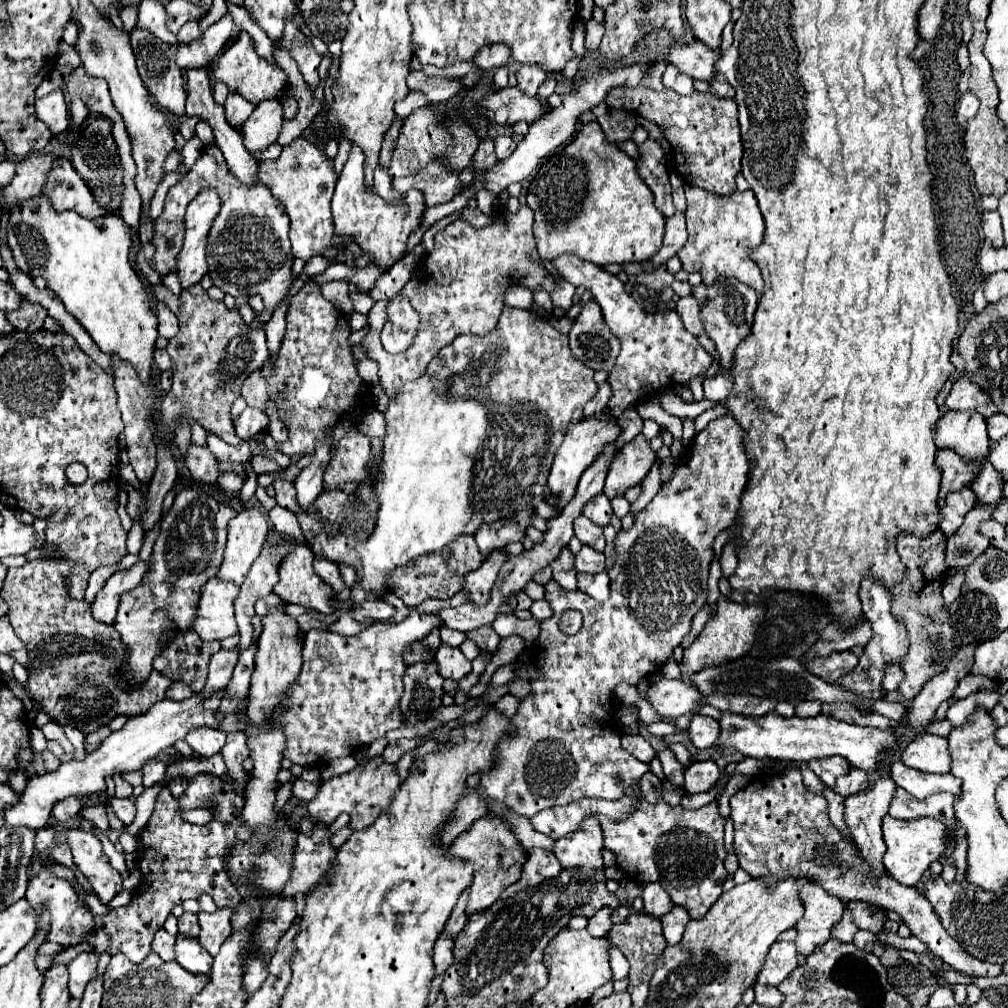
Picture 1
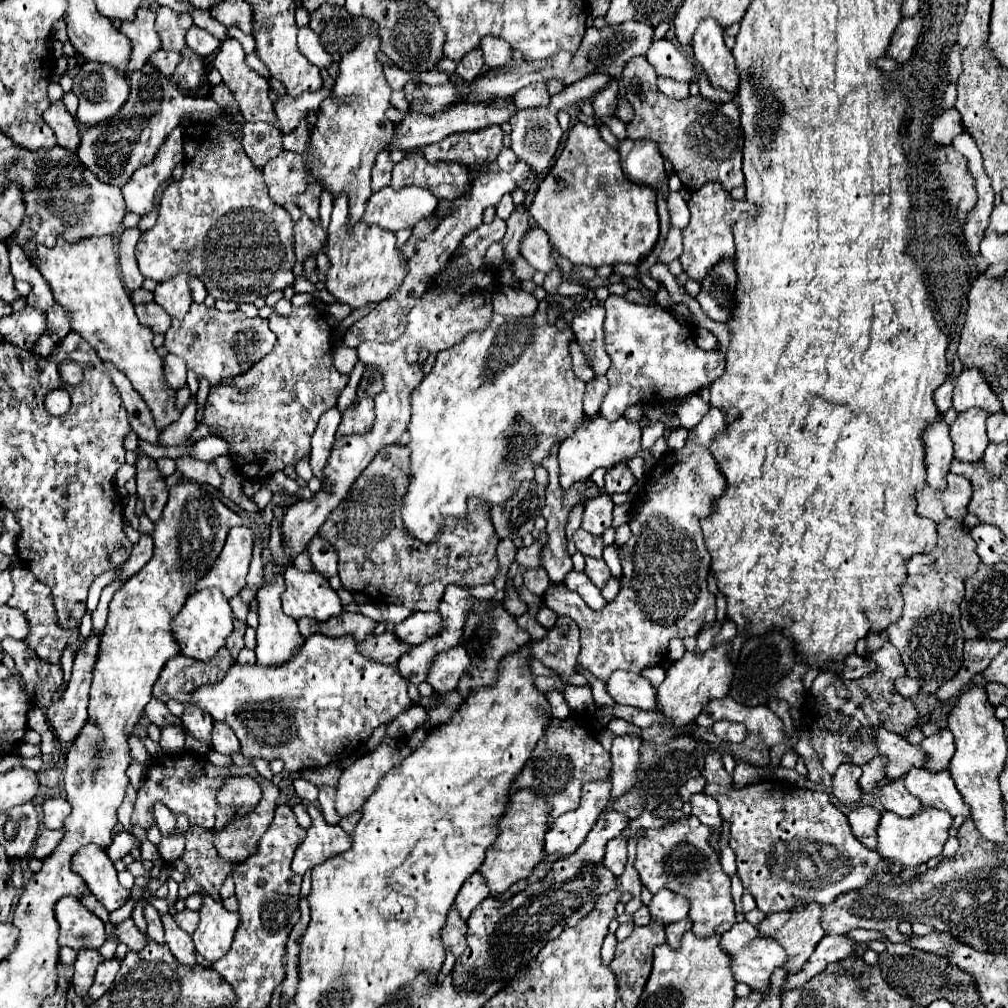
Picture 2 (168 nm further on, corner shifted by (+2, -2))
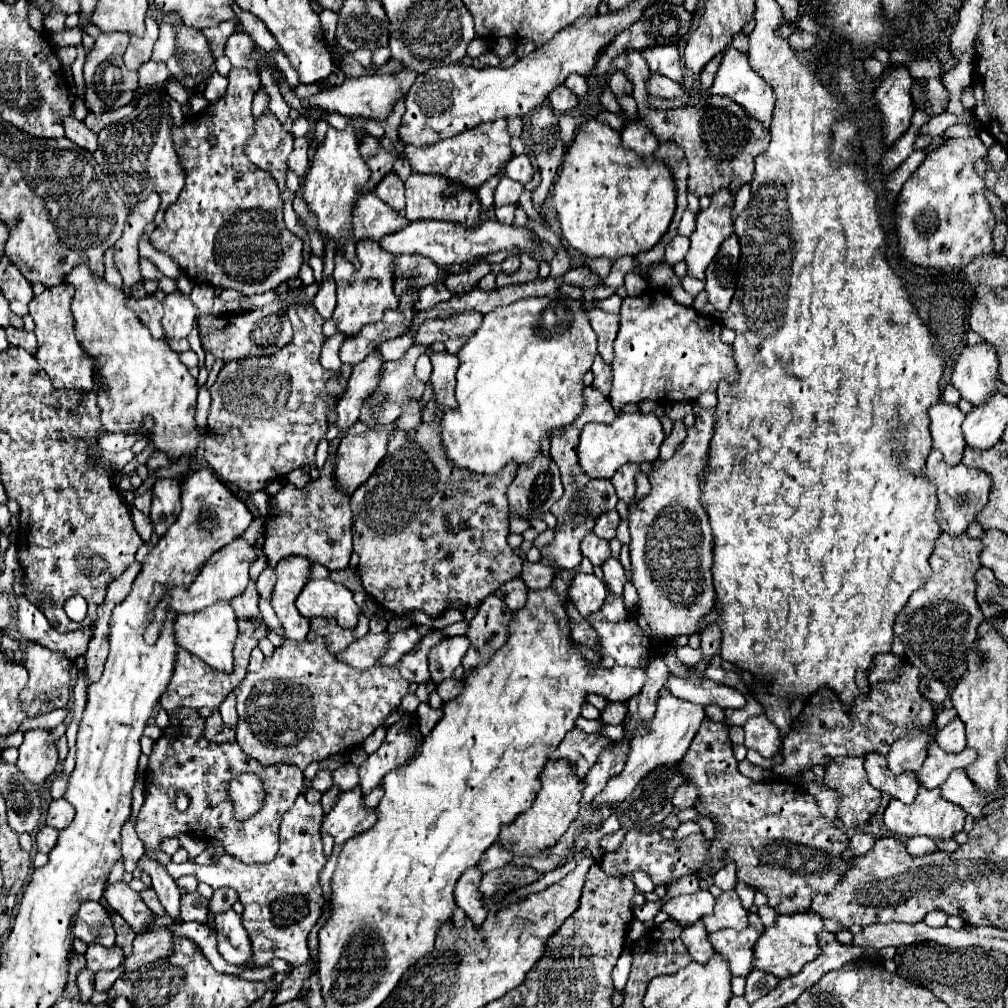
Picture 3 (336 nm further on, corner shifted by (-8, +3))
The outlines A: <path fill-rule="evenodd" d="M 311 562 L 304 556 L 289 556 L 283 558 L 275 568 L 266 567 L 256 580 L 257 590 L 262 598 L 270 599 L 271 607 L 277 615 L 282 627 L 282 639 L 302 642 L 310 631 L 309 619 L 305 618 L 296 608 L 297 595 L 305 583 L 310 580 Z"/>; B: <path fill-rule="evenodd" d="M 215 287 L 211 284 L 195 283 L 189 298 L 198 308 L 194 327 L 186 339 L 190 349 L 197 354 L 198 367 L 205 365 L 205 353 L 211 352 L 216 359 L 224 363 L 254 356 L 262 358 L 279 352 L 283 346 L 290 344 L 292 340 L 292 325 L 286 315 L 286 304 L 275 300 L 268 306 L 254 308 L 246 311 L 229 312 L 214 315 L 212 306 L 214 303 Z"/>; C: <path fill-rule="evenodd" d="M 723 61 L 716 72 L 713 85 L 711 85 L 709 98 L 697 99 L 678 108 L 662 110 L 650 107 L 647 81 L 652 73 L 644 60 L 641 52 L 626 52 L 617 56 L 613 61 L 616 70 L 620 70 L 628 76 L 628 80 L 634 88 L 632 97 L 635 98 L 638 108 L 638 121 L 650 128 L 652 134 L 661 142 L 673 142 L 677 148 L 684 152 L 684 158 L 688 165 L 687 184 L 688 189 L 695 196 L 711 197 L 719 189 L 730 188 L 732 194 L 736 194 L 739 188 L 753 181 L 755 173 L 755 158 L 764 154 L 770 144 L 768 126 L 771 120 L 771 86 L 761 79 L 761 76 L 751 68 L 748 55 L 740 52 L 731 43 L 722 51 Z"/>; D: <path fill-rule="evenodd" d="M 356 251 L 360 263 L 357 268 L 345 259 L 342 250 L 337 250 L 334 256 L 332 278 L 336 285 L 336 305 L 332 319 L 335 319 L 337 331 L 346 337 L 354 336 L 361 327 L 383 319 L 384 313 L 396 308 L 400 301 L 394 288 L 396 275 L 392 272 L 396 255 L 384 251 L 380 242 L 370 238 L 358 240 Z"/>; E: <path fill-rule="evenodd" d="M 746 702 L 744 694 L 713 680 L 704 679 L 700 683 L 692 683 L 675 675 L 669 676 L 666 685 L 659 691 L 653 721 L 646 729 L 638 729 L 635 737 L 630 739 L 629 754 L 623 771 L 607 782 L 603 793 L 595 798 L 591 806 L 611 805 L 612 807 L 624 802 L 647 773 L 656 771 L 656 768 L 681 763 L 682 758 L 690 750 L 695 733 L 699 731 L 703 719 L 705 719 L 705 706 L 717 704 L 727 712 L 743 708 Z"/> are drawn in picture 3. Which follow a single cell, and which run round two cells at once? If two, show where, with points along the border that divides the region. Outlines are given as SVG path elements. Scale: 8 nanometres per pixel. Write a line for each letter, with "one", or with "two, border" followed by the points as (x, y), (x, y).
A: two, border (274, 568), (275, 583), (272, 587), (270, 598)
B: two, border (198, 309), (196, 329), (201, 348), (205, 352)
C: two, border (711, 95), (717, 94), (732, 98), (767, 129)
D: one
E: two, border (665, 685), (672, 694), (692, 703), (699, 703), (703, 707)

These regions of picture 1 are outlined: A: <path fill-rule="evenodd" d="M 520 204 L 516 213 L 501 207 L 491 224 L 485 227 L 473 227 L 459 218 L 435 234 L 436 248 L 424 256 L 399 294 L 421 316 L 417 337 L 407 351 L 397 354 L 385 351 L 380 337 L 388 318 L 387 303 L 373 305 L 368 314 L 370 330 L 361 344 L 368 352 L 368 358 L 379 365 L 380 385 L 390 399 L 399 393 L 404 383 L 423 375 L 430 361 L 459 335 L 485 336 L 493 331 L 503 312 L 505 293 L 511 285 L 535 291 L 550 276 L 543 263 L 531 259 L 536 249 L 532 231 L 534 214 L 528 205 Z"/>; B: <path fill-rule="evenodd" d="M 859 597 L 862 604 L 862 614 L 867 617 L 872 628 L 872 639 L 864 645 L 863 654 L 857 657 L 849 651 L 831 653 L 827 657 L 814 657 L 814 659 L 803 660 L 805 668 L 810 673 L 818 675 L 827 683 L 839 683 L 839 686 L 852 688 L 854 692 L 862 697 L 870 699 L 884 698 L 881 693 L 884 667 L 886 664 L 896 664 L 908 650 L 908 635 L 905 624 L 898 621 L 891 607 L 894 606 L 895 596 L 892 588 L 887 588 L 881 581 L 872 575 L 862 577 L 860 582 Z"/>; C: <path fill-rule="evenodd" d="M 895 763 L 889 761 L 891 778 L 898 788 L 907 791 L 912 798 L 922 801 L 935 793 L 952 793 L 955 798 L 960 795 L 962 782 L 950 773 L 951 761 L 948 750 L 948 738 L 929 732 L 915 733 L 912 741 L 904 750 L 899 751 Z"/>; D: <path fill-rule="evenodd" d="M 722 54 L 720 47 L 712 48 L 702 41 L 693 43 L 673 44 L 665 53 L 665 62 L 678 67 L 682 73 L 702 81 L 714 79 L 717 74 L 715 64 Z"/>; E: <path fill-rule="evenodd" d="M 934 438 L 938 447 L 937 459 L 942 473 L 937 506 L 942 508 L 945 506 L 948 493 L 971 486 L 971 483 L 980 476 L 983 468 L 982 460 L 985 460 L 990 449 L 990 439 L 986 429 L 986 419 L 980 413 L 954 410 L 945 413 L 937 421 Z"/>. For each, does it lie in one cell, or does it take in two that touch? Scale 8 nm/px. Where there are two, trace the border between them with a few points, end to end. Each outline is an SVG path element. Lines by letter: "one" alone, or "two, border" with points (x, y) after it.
A: one
B: two, border (858, 658), (856, 664), (839, 680), (835, 681)
C: two, border (897, 758), (904, 764), (923, 772), (949, 772)
D: one
E: two, border (938, 450), (941, 448), (952, 448), (966, 459), (978, 458), (981, 460)

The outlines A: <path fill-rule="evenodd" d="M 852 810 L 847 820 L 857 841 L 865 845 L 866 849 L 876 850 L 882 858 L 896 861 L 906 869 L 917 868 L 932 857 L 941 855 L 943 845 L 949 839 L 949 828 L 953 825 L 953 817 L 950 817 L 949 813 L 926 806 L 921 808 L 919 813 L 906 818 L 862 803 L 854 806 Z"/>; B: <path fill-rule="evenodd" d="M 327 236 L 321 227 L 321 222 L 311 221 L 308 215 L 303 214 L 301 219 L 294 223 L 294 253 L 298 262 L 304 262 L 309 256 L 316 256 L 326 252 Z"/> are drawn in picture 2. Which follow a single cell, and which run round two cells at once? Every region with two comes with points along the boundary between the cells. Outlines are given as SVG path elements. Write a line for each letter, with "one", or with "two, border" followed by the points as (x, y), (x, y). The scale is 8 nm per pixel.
A: two, border (881, 811), (875, 831), (876, 849)
B: one

